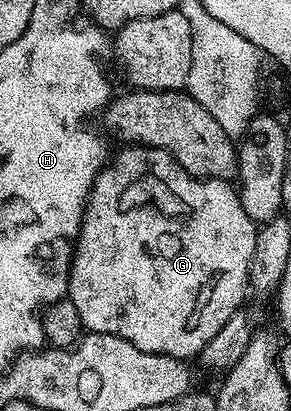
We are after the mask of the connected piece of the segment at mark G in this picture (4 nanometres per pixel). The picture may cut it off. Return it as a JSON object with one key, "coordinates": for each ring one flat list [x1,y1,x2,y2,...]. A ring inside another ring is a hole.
{"coordinates":[[127,146,124,152,110,157,102,170,97,174,95,185,87,198,87,206,83,209,83,221,79,227,79,239,75,241,75,250,71,258,71,277,67,283,67,296,77,306,77,314,81,314,81,322,87,332,113,334,117,338,125,338,137,350,145,350,162,356,176,358,198,357,199,351,205,347,225,326,225,322,233,313,240,311,243,291,248,291,249,266,253,258,253,246,257,224,251,220,242,206,240,193,225,180,204,180,190,174,174,160,165,150,146,146]]}

